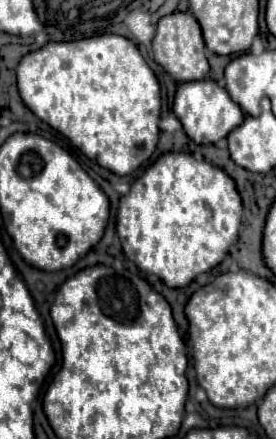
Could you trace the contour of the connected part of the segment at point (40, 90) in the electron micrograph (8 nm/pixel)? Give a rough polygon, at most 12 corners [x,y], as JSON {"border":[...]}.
{"border":[[125,36],[21,58],[37,118],[119,176],[157,146],[159,80]]}

